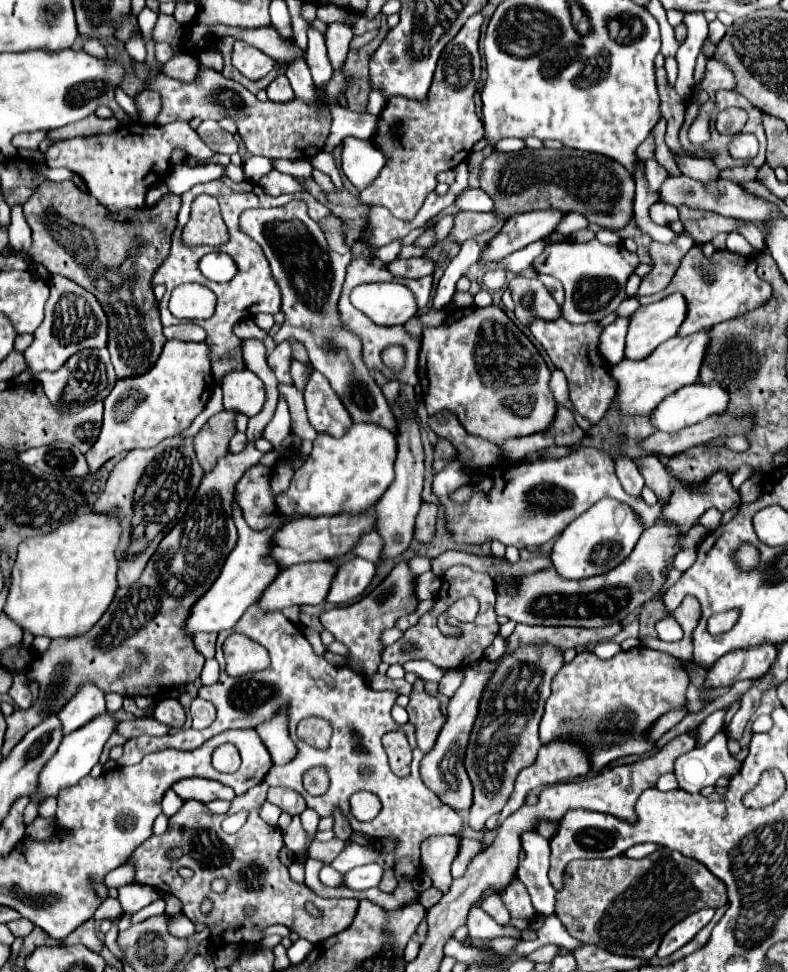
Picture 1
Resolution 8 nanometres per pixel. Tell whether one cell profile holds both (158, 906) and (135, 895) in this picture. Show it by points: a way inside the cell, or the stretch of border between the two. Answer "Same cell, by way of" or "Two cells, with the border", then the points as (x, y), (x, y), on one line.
Two cells, with the border (130, 925), (130, 917), (136, 911), (142, 910), (145, 906), (151, 904), (151, 902), (158, 900), (162, 895)

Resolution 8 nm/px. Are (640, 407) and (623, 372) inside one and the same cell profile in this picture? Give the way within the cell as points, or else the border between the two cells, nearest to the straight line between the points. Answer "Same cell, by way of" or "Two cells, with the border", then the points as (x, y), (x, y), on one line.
Same cell, by way of (631, 405)

